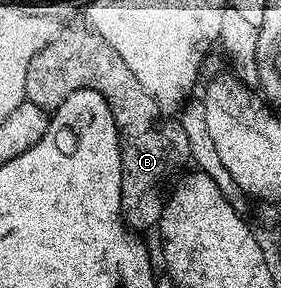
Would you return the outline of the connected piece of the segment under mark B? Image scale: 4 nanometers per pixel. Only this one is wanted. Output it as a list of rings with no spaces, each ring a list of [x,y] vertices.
[[[62,28],[57,37],[51,39],[51,43],[47,43],[47,47],[43,47],[43,51],[35,55],[35,59],[31,59],[31,67],[27,67],[25,99],[46,111],[52,111],[58,109],[63,99],[67,99],[67,95],[75,91],[90,87],[103,87],[105,98],[113,112],[121,144],[121,215],[125,218],[125,224],[134,231],[149,229],[152,225],[154,228],[160,222],[161,213],[165,210],[167,186],[178,174],[177,168],[189,157],[189,137],[185,134],[183,126],[176,125],[175,122],[165,118],[168,116],[158,107],[155,99],[151,99],[151,95],[147,95],[147,91],[139,87],[139,79],[131,75],[127,63],[123,63],[123,59],[119,59],[119,55],[111,51],[106,41],[92,29],[80,28]]]

